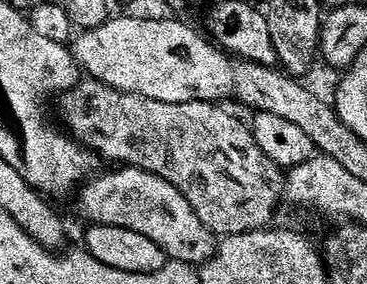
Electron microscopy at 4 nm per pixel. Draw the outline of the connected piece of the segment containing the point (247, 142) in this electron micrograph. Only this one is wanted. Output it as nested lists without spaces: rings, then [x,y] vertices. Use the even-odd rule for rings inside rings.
[[[83,79],[80,80],[79,84],[75,86],[75,88],[70,89],[68,93],[62,94],[58,98],[57,103],[59,103],[59,117],[61,120],[63,120],[63,125],[68,134],[72,138],[77,139],[79,145],[81,145],[84,149],[90,151],[96,158],[104,157],[107,161],[116,161],[114,164],[119,167],[130,167],[133,169],[144,169],[145,171],[149,171],[153,175],[157,175],[161,179],[165,179],[169,183],[173,185],[185,197],[187,202],[189,203],[189,207],[192,208],[192,211],[195,212],[197,215],[197,219],[201,221],[201,223],[204,225],[206,229],[211,230],[212,233],[216,235],[230,235],[232,233],[250,233],[252,229],[266,229],[268,226],[272,224],[271,221],[271,212],[274,211],[275,208],[279,205],[279,197],[281,201],[281,194],[284,192],[285,189],[285,173],[284,170],[280,169],[279,166],[275,165],[274,163],[269,160],[269,158],[266,157],[266,155],[261,151],[261,147],[257,147],[257,143],[255,142],[255,138],[253,136],[252,130],[250,128],[247,129],[245,126],[242,125],[241,122],[238,121],[237,118],[234,117],[233,114],[230,113],[230,108],[224,107],[222,104],[219,103],[212,103],[209,101],[194,101],[193,103],[161,103],[160,101],[154,101],[153,99],[145,99],[144,97],[137,97],[133,95],[132,93],[121,93],[117,91],[116,89],[111,89],[107,85],[101,84],[99,81],[92,81],[90,79]]]

